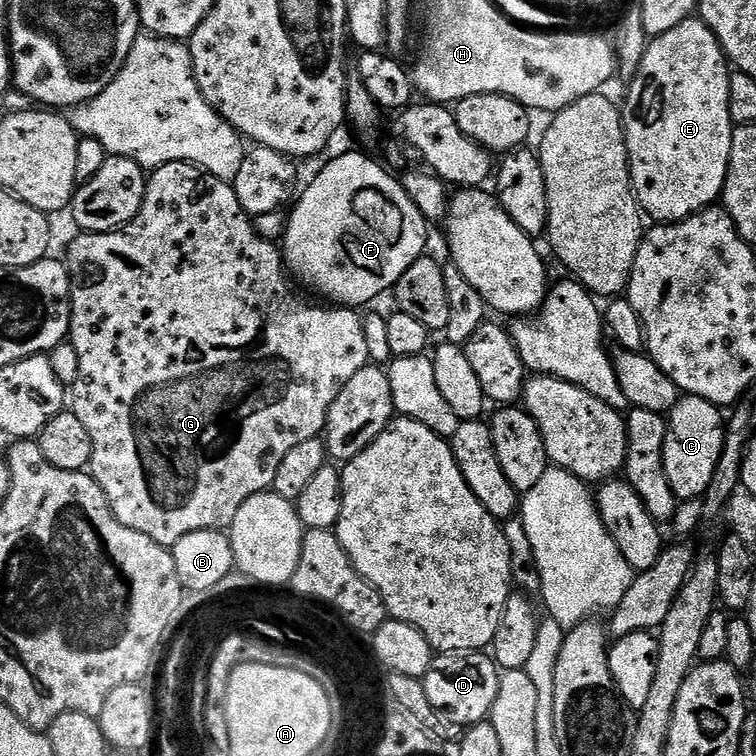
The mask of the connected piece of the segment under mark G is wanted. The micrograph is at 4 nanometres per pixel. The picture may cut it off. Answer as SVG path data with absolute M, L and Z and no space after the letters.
M182 161L170 162L153 171L146 180L144 201L140 207L140 213L129 224L117 228L115 232L85 232L77 237L77 240L68 248L68 256L66 255L68 272L72 275L73 281L80 283L81 280L84 283L81 288L79 285L72 289L72 321L68 327L68 334L74 350L78 350L78 382L74 382L70 386L70 411L78 418L78 422L82 422L82 426L86 426L86 434L90 434L90 442L92 443L90 475L95 478L98 486L106 494L108 505L111 506L112 513L116 515L118 522L122 522L122 526L130 526L130 530L138 530L138 534L146 534L146 538L154 538L154 542L159 544L171 546L178 542L178 538L198 530L227 529L231 525L234 514L238 514L242 502L246 502L246 498L271 489L274 478L278 474L278 466L282 466L282 458L286 454L290 454L290 450L294 450L294 446L298 446L298 442L317 439L323 433L324 423L328 421L328 411L334 398L338 398L342 386L346 386L346 382L350 382L350 378L354 378L354 374L358 374L358 370L362 370L369 363L366 338L363 336L363 319L356 318L355 320L352 317L353 309L348 306L325 306L323 303L320 303L321 305L307 304L306 301L299 300L292 293L291 286L288 285L289 277L286 275L286 265L281 249L273 241L257 234L253 217L244 212L238 202L238 195L235 194L233 185L227 180L219 180L214 174L204 172L194 164Z

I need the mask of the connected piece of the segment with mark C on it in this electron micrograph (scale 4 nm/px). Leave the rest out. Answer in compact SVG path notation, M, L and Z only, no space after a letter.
M681 395L672 411L667 413L668 433L664 443L664 469L666 478L674 490L677 501L699 500L710 486L710 478L714 478L714 470L718 466L718 458L724 449L725 417L720 417L721 409L717 405L706 402L697 396Z

